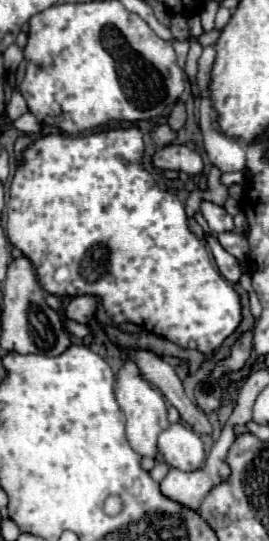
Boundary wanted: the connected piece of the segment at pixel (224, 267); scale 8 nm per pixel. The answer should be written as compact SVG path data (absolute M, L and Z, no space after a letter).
M210 236L210 238L208 238L208 246L210 246L210 250L212 250L212 256L214 256L214 260L216 260L216 266L218 266L220 274L222 274L228 282L238 284L242 272L240 272L240 268L238 268L236 258L230 256L230 254L218 244L216 236Z

